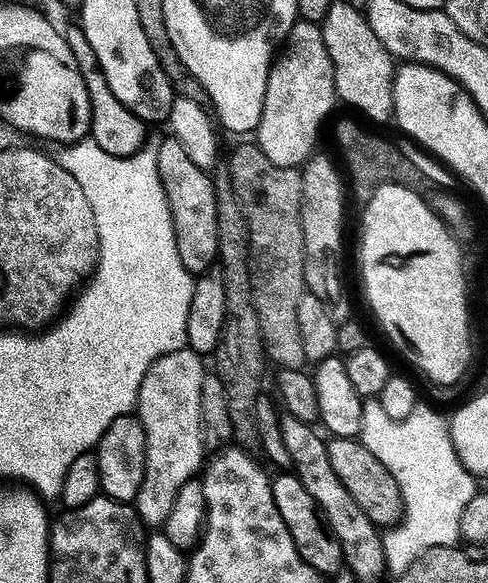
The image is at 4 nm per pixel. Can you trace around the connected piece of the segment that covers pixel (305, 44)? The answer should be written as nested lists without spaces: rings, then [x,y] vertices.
[[[297,20],[271,64],[257,127],[257,145],[275,165],[302,167],[316,149],[319,129],[327,117],[332,117],[334,106],[337,106],[337,99],[333,64],[325,48],[322,29],[316,23],[314,26],[311,22]]]

